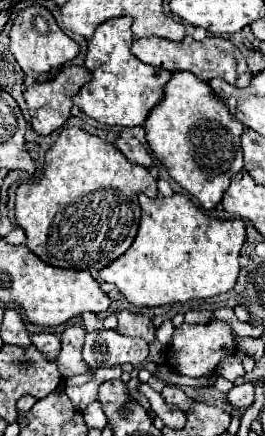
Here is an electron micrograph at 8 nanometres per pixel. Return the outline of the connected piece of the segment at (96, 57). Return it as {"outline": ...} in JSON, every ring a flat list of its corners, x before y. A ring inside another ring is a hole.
{"outline":[[114,17,104,21,94,35,88,39,86,67,90,71,90,81,74,95,74,105,78,105,88,117,104,125,134,127,142,125,150,109,162,99,164,85,172,77,170,71,140,63,138,57,130,53,134,41,130,17]]}

